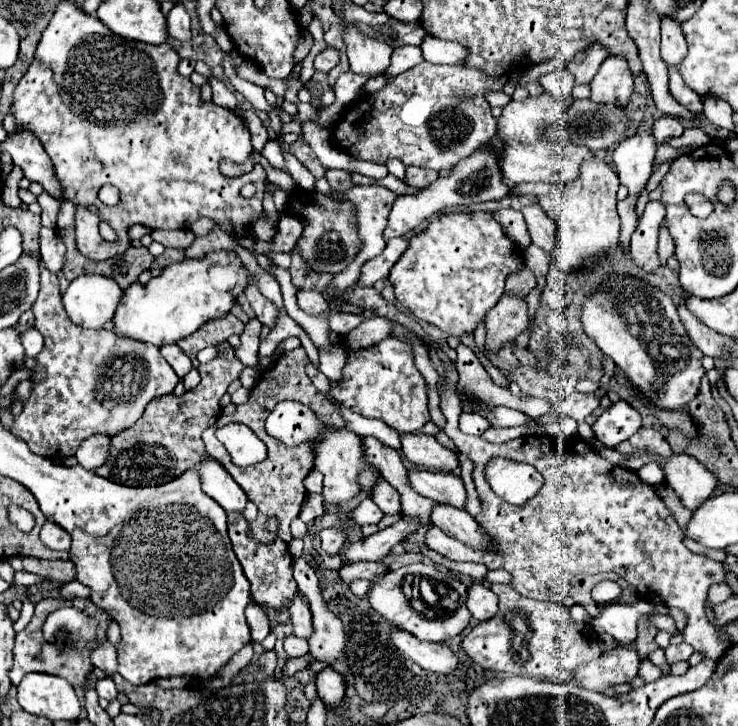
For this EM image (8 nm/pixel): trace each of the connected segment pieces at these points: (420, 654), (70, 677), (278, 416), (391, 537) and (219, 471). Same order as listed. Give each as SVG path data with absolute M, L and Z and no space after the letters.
M393 629L391 641L405 657L413 659L419 667L423 667L427 671L449 675L459 665L459 657L443 643L419 641L415 635L401 631L401 629Z
M43 599L43 601L39 601L39 603L35 605L35 613L33 613L29 625L27 625L21 633L17 633L17 637L15 637L15 647L13 647L13 667L11 667L11 671L9 671L9 679L11 679L11 685L13 685L13 687L17 687L17 685L21 683L21 679L23 679L27 673L33 673L33 671L35 671L35 673L59 675L59 677L67 679L73 687L83 687L83 685L87 683L87 675L89 675L89 671L93 669L91 661L87 659L89 655L83 653L83 651L71 651L71 655L67 655L67 653L59 651L55 645L51 645L49 641L45 641L45 637L43 637L43 631L41 631L41 629L43 629L45 619L47 619L53 611L59 609L59 607L55 607L55 603L59 603L59 605L69 605L69 601L63 601L63 599Z
M277 405L267 417L267 433L289 447L297 447L299 443L311 443L315 447L315 471L323 475L323 497L329 503L347 503L355 495L359 495L359 471L372 467L363 457L361 437L347 431L323 425L323 421L315 415L315 411L305 405Z
M405 515L401 517L401 521L397 521L395 525L383 529L383 531L377 531L375 535L363 539L363 541L357 541L357 543L351 543L347 547L347 559L351 563L357 563L357 561L381 561L391 549L393 545L405 541L411 533L415 533L419 529L419 521L417 519L407 519Z
M207 457L199 465L199 475L201 475L201 489L217 501L225 511L243 511L245 503L249 501L243 489L233 481L233 477L225 471L225 467L213 459Z

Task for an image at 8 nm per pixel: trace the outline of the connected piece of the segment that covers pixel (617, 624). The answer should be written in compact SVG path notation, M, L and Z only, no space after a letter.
M617 601L603 605L601 617L593 619L591 625L611 635L619 643L619 647L631 647L637 639L637 621L647 611L653 611L653 605L647 601L637 601L637 603Z

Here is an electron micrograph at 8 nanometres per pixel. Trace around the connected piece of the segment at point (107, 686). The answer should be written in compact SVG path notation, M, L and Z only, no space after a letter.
M105 677L105 679L97 679L97 683L95 683L95 691L97 691L99 697L105 697L107 701L111 701L111 699L117 697L115 683L113 683L109 677Z

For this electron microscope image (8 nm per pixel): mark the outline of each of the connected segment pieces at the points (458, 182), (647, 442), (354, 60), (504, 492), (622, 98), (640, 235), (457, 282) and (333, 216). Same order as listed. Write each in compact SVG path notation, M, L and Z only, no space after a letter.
M483 147L477 153L469 155L467 159L459 161L447 177L437 177L427 189L423 189L417 195L399 195L393 203L393 209L389 213L387 227L383 231L383 239L403 237L405 233L413 231L421 221L431 217L433 213L439 213L447 207L471 207L483 201L499 201L507 197L509 187L503 183L503 175L499 171L499 161L495 155L491 155L491 147Z
M641 427L631 439L623 441L617 451L621 455L627 455L627 463L623 463L621 467L627 467L631 471L639 471L643 465L651 463L651 455L659 455L663 459L669 459L671 457L671 447L667 445L665 437L657 431L657 429L645 429Z
M333 9L333 11L339 17L341 27L343 27L343 41L347 45L345 53L349 57L351 71L361 73L361 75L379 75L379 73L383 73L391 63L393 47L387 47L387 43L379 43L371 37L359 35L359 29L355 25L347 23L343 19L343 15L339 15L337 9Z
M493 459L487 465L487 481L491 489L511 505L525 503L543 485L543 477L535 467L509 459Z
M609 55L595 79L591 81L591 99L599 103L617 103L621 107L627 105L633 93L633 75L627 67L627 59L621 55Z
M649 201L643 219L631 237L631 257L635 265L641 267L645 273L655 273L661 265L657 257L657 231L663 217L665 217L663 203Z
M443 213L409 239L409 247L391 269L389 279L397 301L417 319L461 339L465 333L473 333L485 313L495 307L507 275L519 271L519 257L521 249L503 233L493 213Z
M313 189L311 193L295 191L293 195L295 197L291 199L289 209L285 209L285 213L291 213L303 223L303 233L297 241L297 249L303 261L311 271L331 273L331 275L339 273L341 269L347 267L347 263L351 263L361 245L357 237L357 225L351 203L337 203L335 199L319 193L317 189Z

